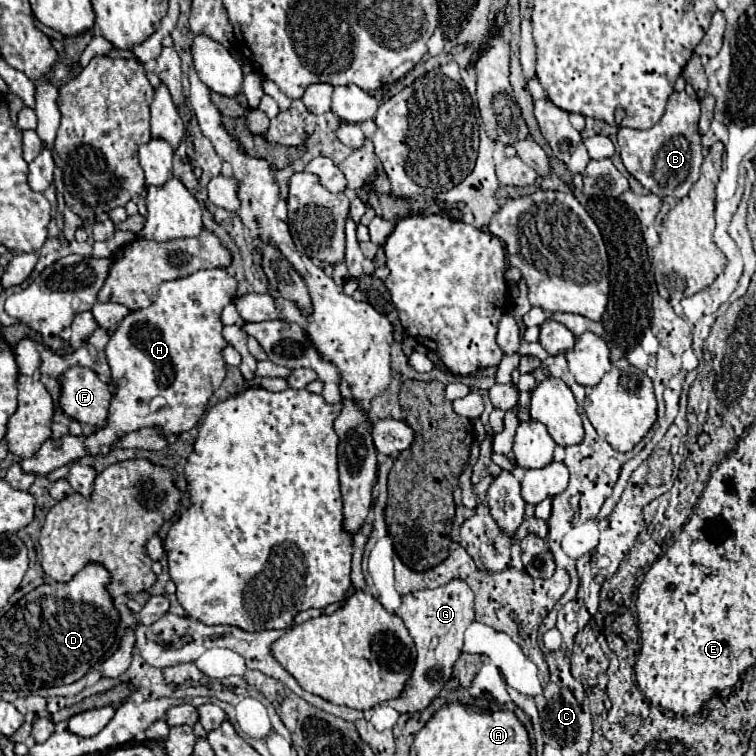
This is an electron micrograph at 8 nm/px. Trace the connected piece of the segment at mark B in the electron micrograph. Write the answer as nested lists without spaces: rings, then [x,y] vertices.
[[[674,92],[668,98],[666,112],[650,130],[618,130],[618,148],[626,170],[652,194],[660,198],[684,198],[692,184],[698,180],[702,164],[702,144],[698,132],[700,104],[686,92]]]

